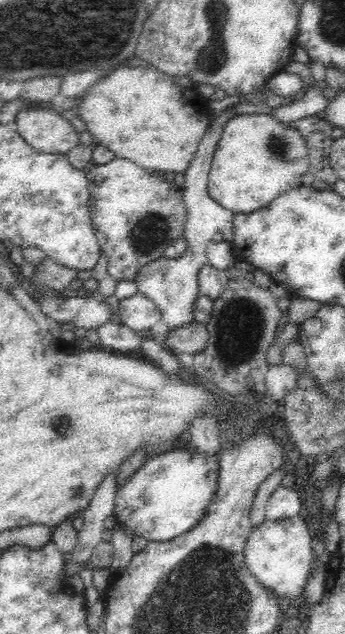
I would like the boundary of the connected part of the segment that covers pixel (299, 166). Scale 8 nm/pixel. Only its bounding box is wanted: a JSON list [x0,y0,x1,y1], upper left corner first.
[207,113,309,214]

